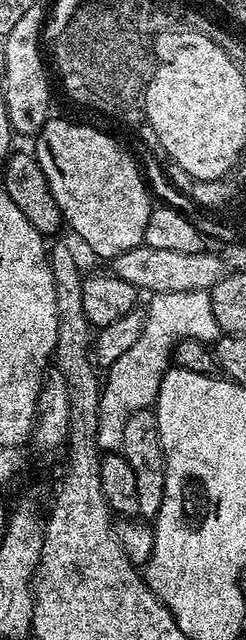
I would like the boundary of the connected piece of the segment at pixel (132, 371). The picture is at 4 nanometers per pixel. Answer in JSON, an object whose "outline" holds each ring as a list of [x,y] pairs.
{"outline":[[[166,291],[153,293],[145,307],[142,335],[107,369],[99,406],[99,430],[96,444],[106,454],[119,451],[126,422],[134,413],[155,405],[162,378],[168,371],[179,343],[195,340],[211,343],[221,336],[209,291]]]}

